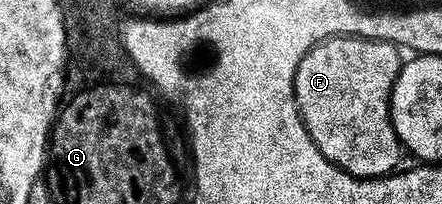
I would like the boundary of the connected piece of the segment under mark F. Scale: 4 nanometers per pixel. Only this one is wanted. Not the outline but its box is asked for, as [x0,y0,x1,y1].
[294,36,404,179]

